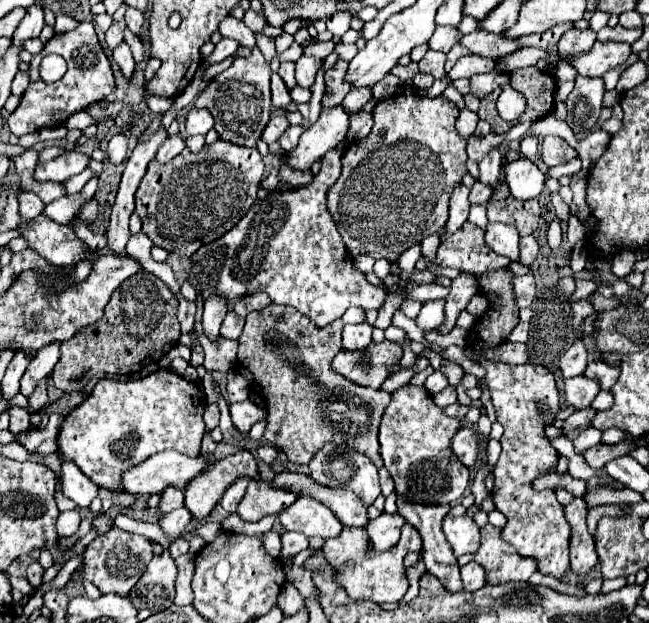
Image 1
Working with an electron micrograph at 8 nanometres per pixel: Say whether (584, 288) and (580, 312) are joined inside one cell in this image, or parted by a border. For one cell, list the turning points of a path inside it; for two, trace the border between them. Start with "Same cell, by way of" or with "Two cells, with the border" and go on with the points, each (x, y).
Two cells, with the border (571, 305), (574, 302), (576, 302), (576, 300), (582, 300), (582, 298), (590, 297)

